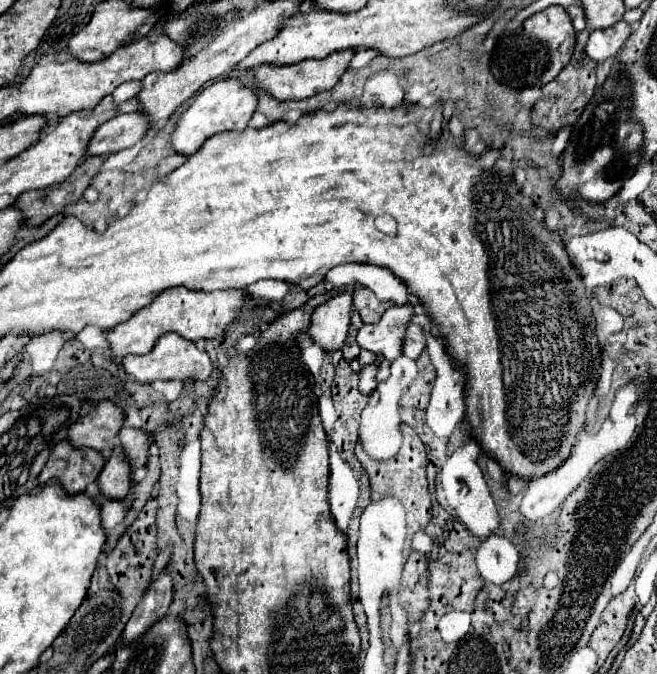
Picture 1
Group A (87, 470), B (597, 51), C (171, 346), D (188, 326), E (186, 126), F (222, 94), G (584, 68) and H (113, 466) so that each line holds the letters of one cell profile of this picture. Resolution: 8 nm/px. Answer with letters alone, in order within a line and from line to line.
A
B
C
D
E F
G
H

